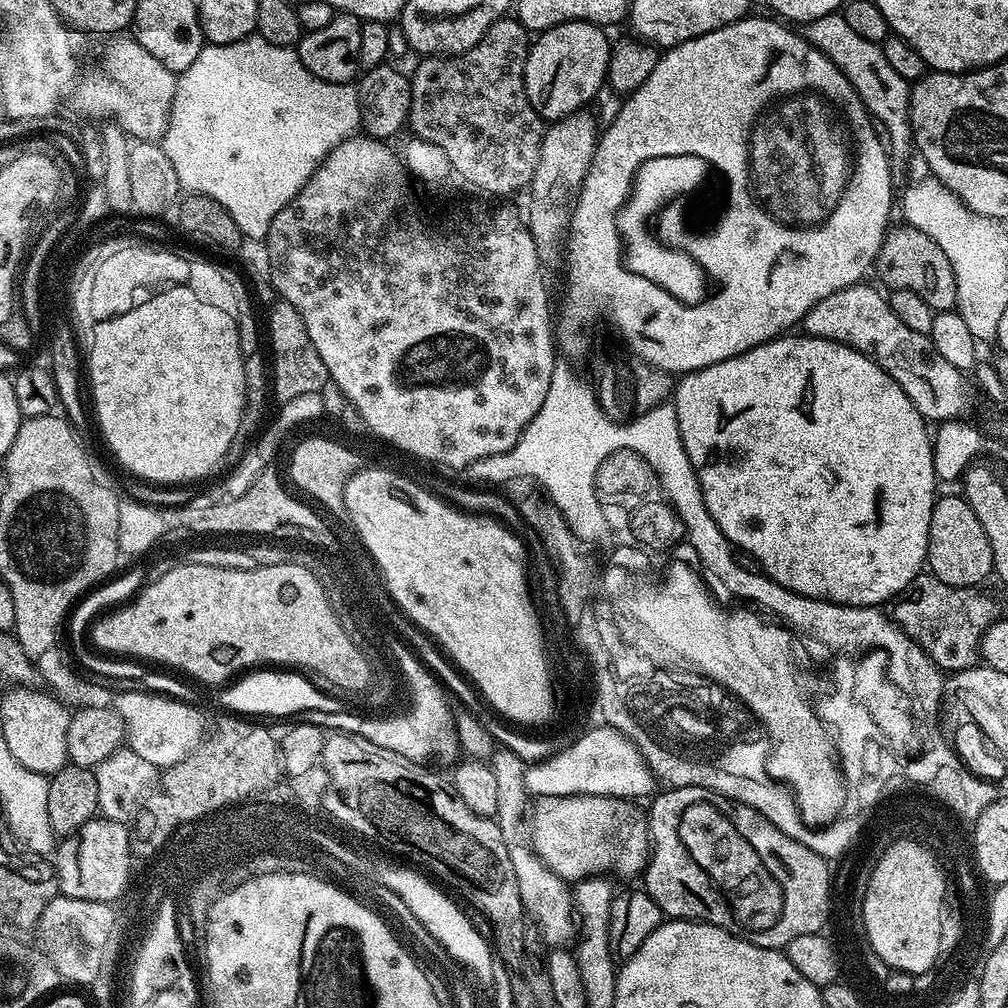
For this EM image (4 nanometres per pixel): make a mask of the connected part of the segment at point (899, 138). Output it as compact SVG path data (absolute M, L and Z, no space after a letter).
M835 12L809 21L805 25L806 40L824 53L843 72L845 78L859 94L860 100L872 118L884 124L888 130L888 164L891 166L893 185L902 186L909 181L909 159L914 151L912 122L909 118L911 85L900 74L891 69L881 45L861 38L849 25L844 16Z

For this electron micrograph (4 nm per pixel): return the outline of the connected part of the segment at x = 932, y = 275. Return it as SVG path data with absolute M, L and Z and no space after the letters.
M907 222L889 227L884 233L884 240L876 255L874 276L875 272L885 289L914 290L914 294L920 295L936 312L950 312L955 309L956 283L954 270L950 270L950 258L942 254L934 238L922 234L922 230L913 228Z

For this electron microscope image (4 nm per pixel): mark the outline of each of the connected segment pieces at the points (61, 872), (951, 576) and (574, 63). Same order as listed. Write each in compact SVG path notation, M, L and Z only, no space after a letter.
M87 820L77 832L59 841L54 852L55 860L54 875L61 896L111 905L130 888L131 849L125 843L124 832L113 820Z
M941 495L937 499L936 505L932 507L926 568L933 576L938 577L942 582L946 582L946 586L954 586L955 588L976 588L988 575L990 577L993 575L990 538L986 538L986 530L982 526L982 522L978 522L978 514L974 514L974 510L968 505L963 495Z
M585 20L562 22L550 30L539 33L531 41L526 58L524 81L526 94L530 98L530 106L540 115L541 120L551 122L566 118L572 112L579 112L596 96L600 87L605 87L608 74L608 57L610 55L610 39L603 27Z

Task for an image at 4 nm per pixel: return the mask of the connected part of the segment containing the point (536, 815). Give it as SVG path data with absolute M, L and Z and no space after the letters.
M621 796L539 797L530 812L530 842L546 866L569 882L612 876L639 877L648 867L652 832L648 829L647 811L638 805L639 803L623 800Z

